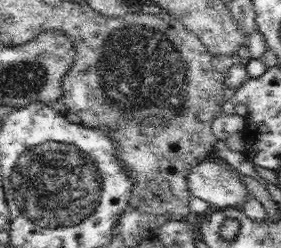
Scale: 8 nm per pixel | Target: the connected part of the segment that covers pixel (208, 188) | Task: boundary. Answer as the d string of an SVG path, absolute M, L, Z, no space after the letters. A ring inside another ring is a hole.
M207 159L193 167L187 179L189 193L223 209L242 207L252 195L236 170L223 160L220 162L213 163L212 159Z

